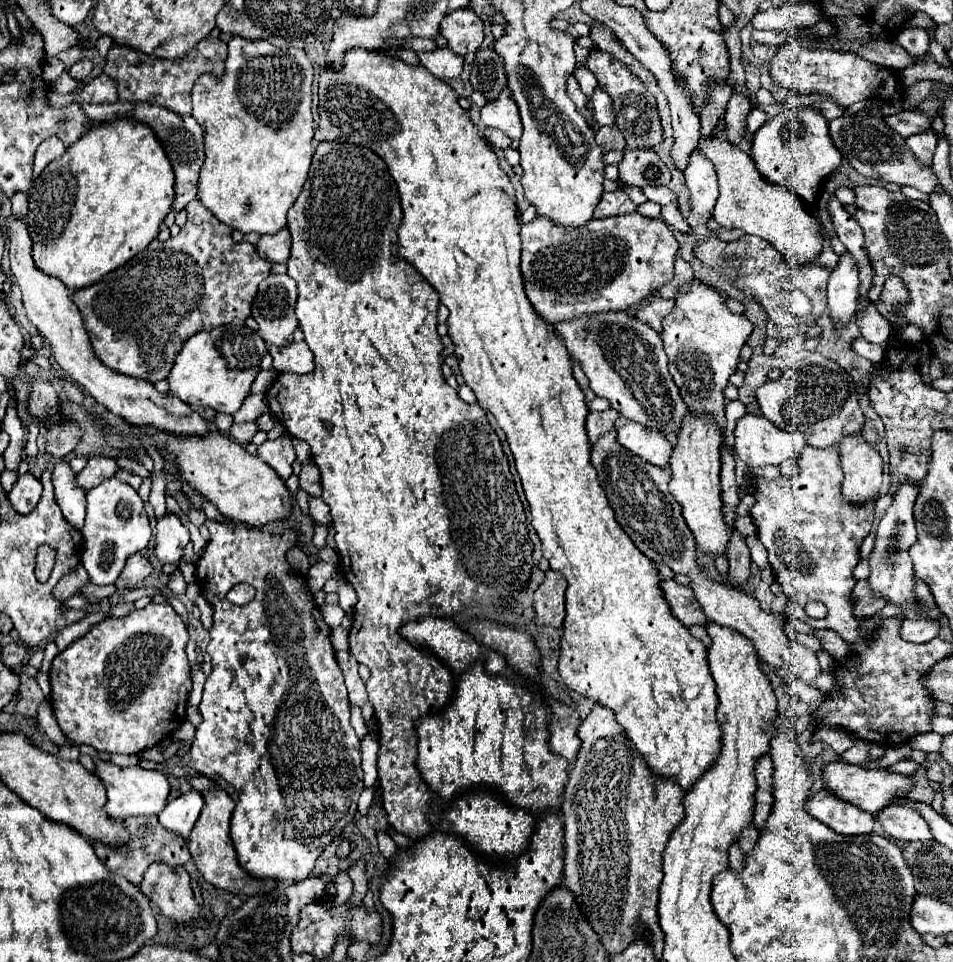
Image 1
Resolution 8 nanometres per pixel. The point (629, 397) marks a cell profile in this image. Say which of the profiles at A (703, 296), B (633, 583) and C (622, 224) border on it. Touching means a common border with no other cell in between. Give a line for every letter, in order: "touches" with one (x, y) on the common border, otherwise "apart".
A: touches (671, 373)
B: touches (562, 343)
C: touches (589, 314)

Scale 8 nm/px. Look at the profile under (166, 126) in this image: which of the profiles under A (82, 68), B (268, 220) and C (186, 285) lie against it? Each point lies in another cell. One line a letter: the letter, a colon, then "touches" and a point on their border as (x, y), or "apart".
A: apart
B: touches (204, 152)
C: touches (188, 202)

